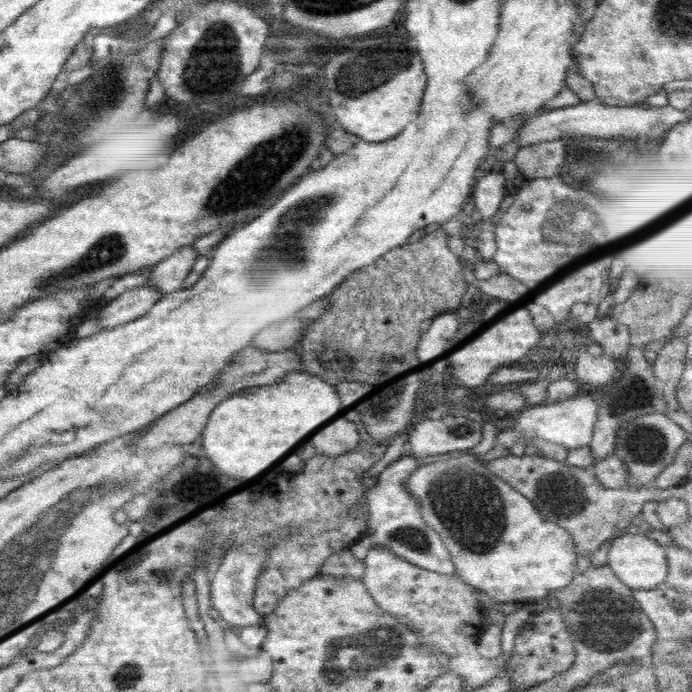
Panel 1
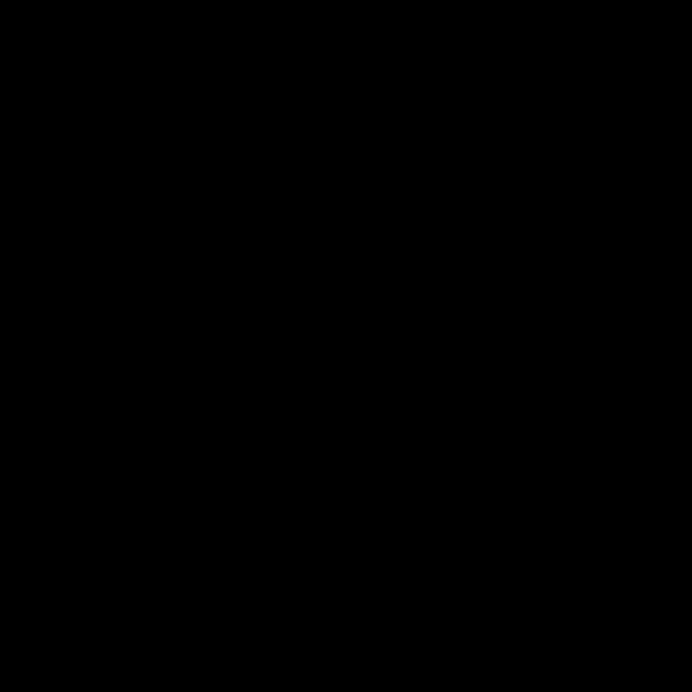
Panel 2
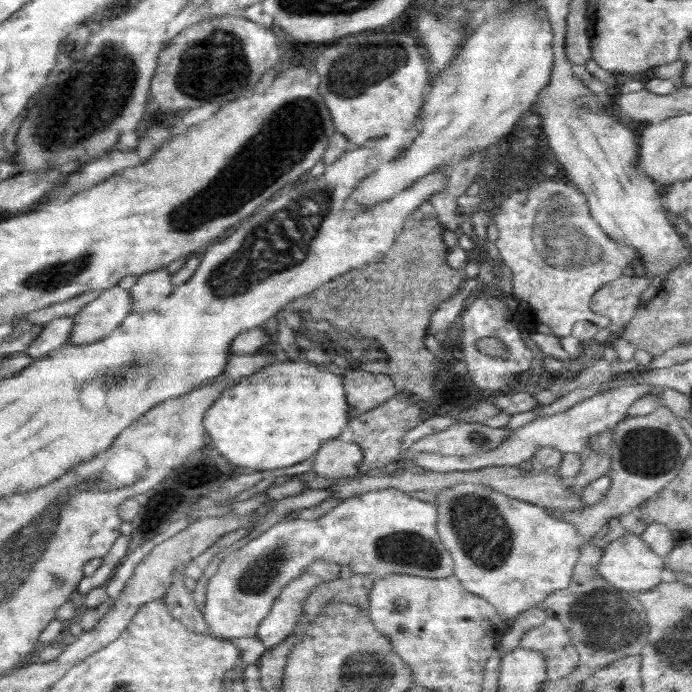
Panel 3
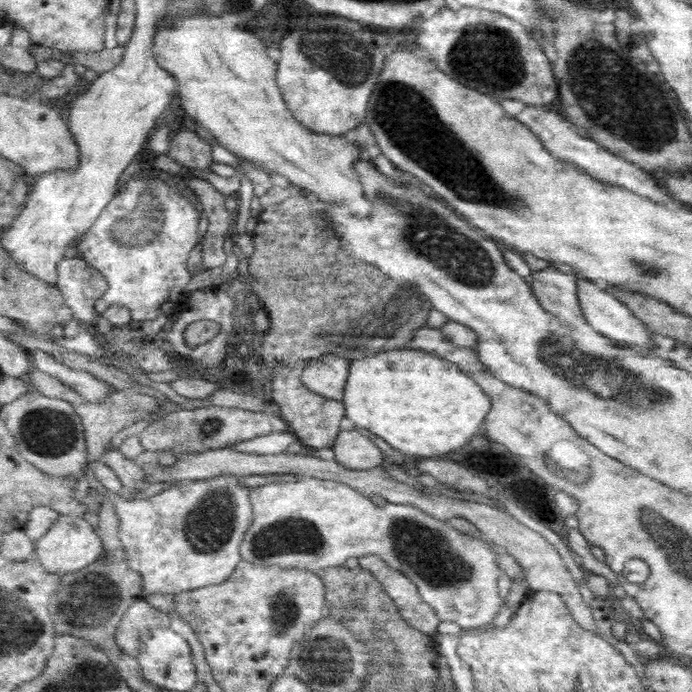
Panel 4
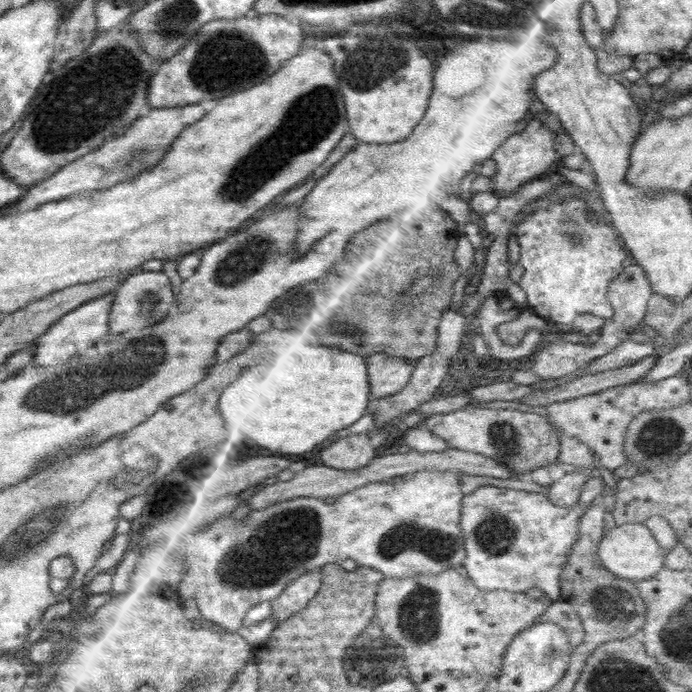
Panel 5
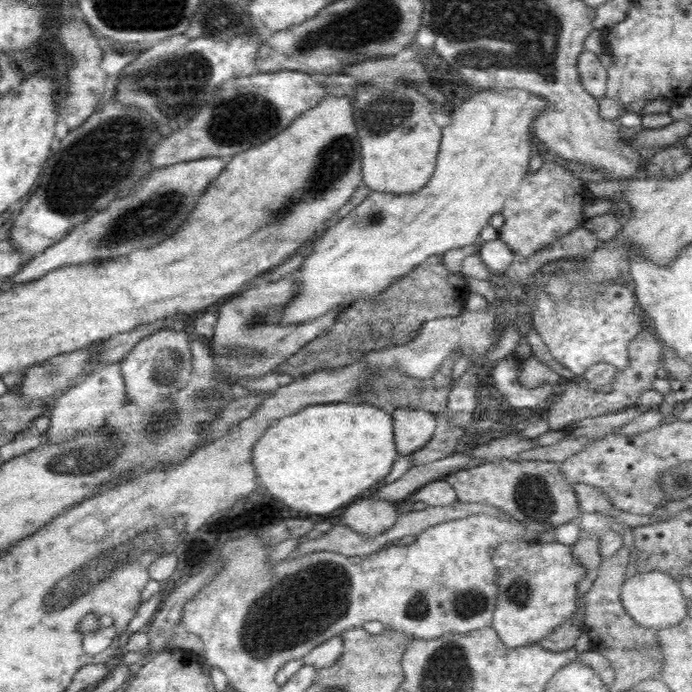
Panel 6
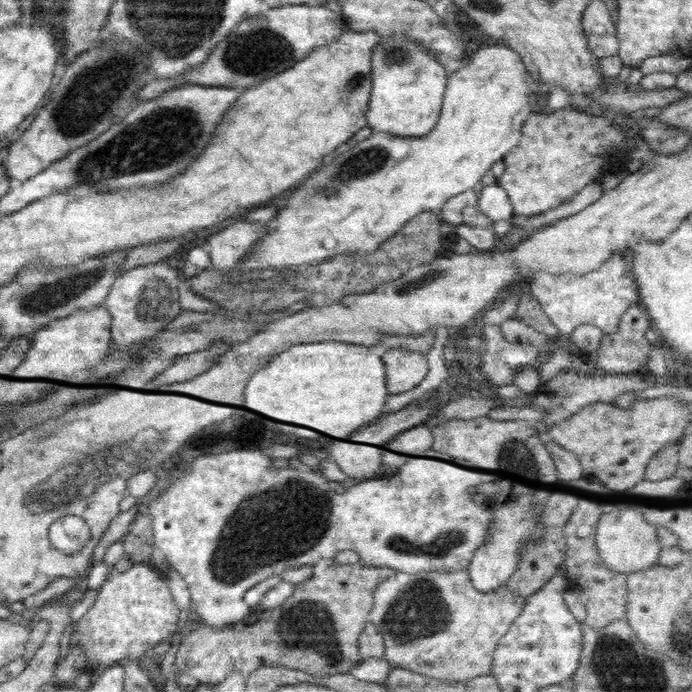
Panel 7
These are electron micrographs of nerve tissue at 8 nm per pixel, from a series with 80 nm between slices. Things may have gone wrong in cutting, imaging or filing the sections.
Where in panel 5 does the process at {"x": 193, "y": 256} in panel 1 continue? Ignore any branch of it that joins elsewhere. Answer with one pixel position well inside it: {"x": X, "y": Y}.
{"x": 143, "y": 299}

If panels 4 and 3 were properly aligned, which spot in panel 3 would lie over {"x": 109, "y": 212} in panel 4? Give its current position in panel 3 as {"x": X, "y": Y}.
{"x": 590, "y": 230}

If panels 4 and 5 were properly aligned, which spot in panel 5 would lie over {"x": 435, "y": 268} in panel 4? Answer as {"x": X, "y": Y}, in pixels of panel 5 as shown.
{"x": 271, "y": 271}

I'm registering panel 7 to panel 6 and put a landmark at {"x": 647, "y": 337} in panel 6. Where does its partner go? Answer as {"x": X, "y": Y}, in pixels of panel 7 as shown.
{"x": 639, "y": 301}

